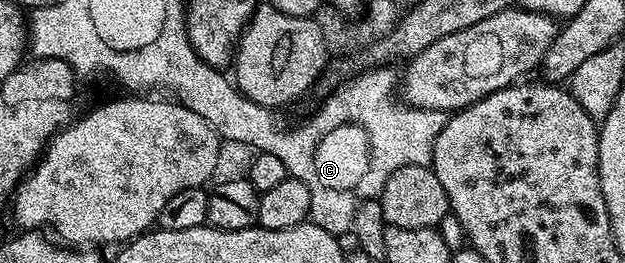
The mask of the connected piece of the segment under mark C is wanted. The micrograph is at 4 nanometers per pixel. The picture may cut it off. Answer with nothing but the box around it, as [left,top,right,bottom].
[147,55,447,235]

